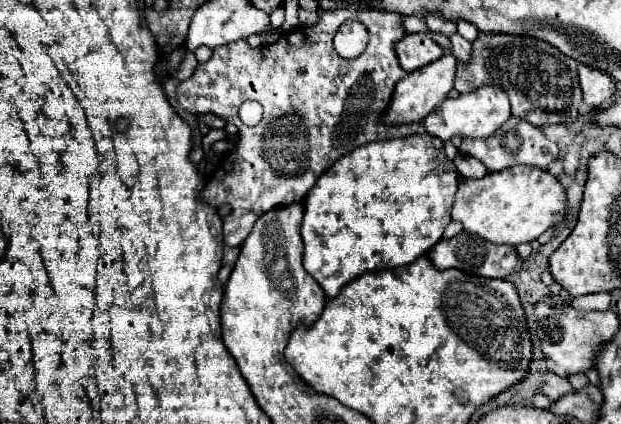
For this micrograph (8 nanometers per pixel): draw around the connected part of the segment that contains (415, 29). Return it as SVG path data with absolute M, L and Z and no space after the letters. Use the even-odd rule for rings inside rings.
M406 17L404 19L404 31L406 33L426 33L428 27L426 23L419 17Z

